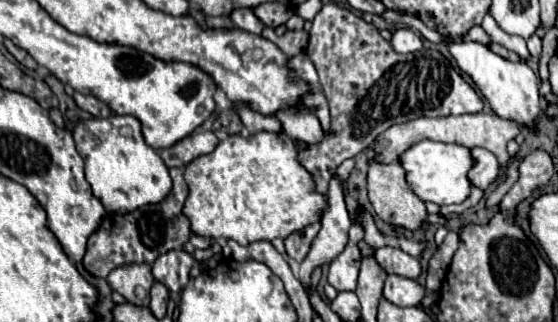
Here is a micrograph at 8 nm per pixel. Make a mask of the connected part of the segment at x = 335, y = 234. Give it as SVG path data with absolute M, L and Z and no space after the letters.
M352 157L352 159L346 159L346 161L342 161L342 163L338 165L336 175L334 175L332 181L330 181L330 191L328 191L328 201L330 201L330 205L328 205L328 211L322 215L322 229L320 229L318 235L314 237L312 249L310 249L308 257L306 257L306 259L298 265L298 269L296 269L296 277L298 277L298 281L304 285L306 291L312 291L312 285L310 285L310 273L312 273L312 269L314 269L314 267L320 267L322 263L330 263L334 257L338 257L338 255L342 253L342 249L344 249L346 243L348 243L348 229L350 229L352 221L350 221L350 217L348 217L346 203L344 203L344 183L348 181L348 175L350 175L350 171L354 169L354 165L356 165L354 157Z

